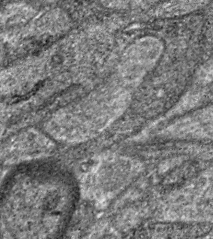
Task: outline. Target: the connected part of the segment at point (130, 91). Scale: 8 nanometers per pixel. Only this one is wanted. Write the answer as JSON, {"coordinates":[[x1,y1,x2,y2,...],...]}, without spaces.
{"coordinates":[[143,35,130,43,105,82,83,98,53,111,40,125,43,132,62,148,74,148,98,138,128,110,136,90,155,69,165,50,164,41,155,35]]}

